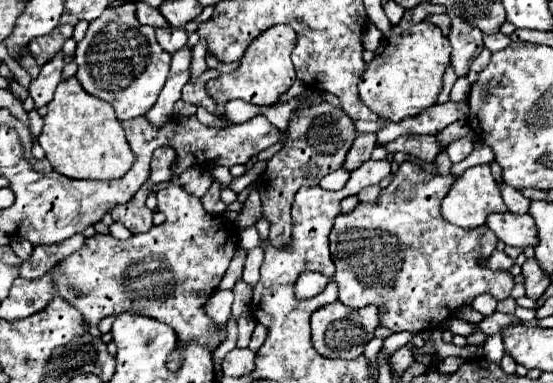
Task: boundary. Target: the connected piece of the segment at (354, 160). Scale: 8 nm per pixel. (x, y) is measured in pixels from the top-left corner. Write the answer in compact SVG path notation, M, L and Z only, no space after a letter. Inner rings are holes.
M358 134L350 152L346 154L346 162L344 162L344 168L348 172L356 170L362 162L370 160L370 154L372 154L372 148L376 146L376 134Z

